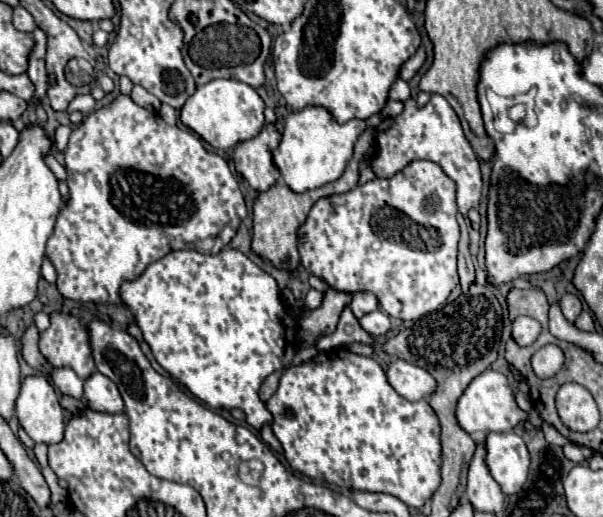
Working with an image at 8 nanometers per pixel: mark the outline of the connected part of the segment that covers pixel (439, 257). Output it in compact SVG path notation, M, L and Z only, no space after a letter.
M416 160L392 178L374 178L346 194L318 200L306 224L300 228L302 266L340 292L372 292L384 312L400 320L418 320L438 310L458 286L458 240L456 184L436 162Z

